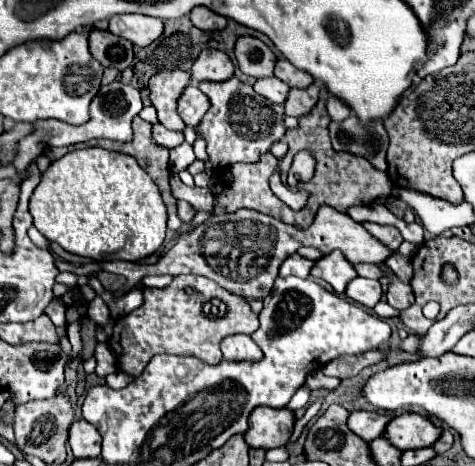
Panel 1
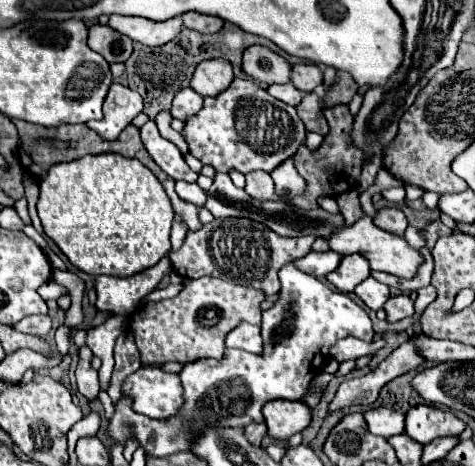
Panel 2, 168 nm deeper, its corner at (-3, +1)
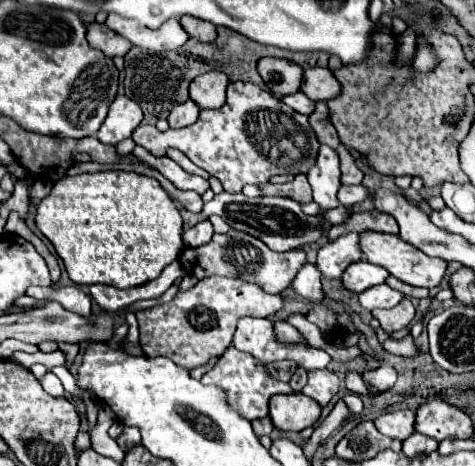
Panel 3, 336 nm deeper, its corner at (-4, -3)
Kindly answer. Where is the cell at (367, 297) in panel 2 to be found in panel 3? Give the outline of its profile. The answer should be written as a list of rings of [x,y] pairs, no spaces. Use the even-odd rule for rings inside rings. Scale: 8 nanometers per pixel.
[[[376,285],[376,287],[370,287],[366,291],[360,293],[360,305],[368,311],[380,307],[380,309],[388,309],[388,307],[394,307],[398,305],[398,301],[402,299],[404,295],[390,289],[388,285]]]

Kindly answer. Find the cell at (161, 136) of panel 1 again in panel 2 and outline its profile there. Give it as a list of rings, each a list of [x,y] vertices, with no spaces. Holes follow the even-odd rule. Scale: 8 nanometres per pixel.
[[[147,121],[141,127],[141,141],[145,145],[145,149],[149,151],[149,155],[153,157],[153,161],[167,173],[171,175],[175,181],[183,179],[183,181],[197,181],[199,173],[191,171],[189,165],[185,163],[185,159],[181,157],[181,153],[177,151],[177,147],[163,139],[157,131],[157,125],[153,121]]]

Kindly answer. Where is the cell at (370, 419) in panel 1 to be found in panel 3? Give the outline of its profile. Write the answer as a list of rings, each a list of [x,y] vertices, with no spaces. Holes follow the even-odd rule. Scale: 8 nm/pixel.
[[[406,409],[406,411],[392,411],[392,413],[384,413],[380,415],[374,425],[376,429],[392,439],[400,439],[404,441],[406,437],[410,437],[414,433],[414,411]]]

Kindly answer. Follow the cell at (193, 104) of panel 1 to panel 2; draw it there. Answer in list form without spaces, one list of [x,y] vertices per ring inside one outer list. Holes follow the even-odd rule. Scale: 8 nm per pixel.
[[[191,87],[187,89],[181,89],[175,99],[173,99],[173,105],[171,105],[171,115],[175,119],[189,119],[191,115],[195,115],[203,105],[203,97],[199,93],[195,93]]]

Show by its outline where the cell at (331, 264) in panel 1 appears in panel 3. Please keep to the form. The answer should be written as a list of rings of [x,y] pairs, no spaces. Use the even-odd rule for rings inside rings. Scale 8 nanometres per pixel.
[[[358,261],[354,265],[350,265],[344,275],[342,275],[342,285],[352,291],[352,293],[362,293],[374,285],[384,283],[384,279],[388,277],[388,271],[372,265],[368,261]]]

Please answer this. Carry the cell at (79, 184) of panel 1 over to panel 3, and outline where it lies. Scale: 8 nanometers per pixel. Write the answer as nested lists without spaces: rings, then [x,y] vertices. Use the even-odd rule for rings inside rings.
[[[110,169],[58,179],[50,195],[44,197],[38,205],[36,225],[48,237],[48,241],[52,241],[70,279],[76,285],[104,283],[118,289],[144,285],[156,279],[170,261],[180,257],[184,249],[182,217],[174,201],[154,177],[146,177],[134,171]]]

